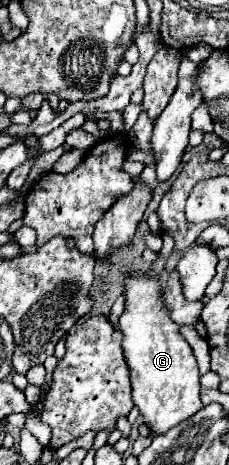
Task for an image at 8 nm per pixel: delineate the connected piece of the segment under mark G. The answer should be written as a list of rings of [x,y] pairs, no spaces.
[[[132,272],[126,278],[124,296],[126,308],[120,316],[120,330],[124,334],[124,356],[130,366],[132,398],[152,436],[158,436],[192,418],[204,406],[200,402],[198,366],[190,344],[182,338],[160,302],[160,278]]]

